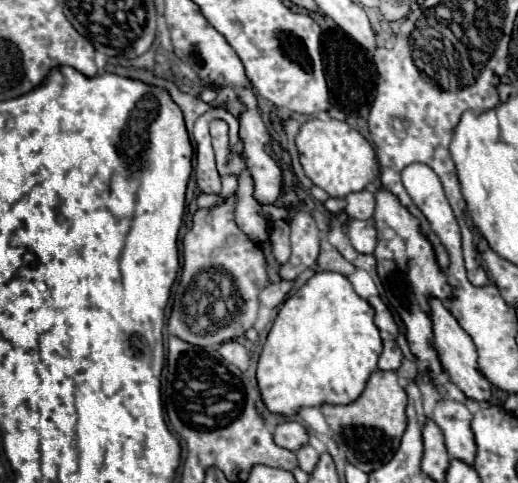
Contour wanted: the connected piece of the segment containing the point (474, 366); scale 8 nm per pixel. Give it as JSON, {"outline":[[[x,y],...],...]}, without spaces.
{"outline":[[[432,297],[430,301],[430,319],[432,319],[432,345],[438,353],[438,359],[442,363],[442,369],[448,373],[450,381],[454,385],[458,385],[458,389],[474,399],[474,401],[488,401],[492,397],[492,385],[490,381],[482,375],[482,371],[478,369],[478,363],[476,363],[476,347],[474,347],[474,341],[470,339],[470,335],[466,335],[466,331],[462,331],[462,327],[458,327],[458,321],[454,319],[454,315],[450,315],[450,311],[446,309],[446,305]]]}

